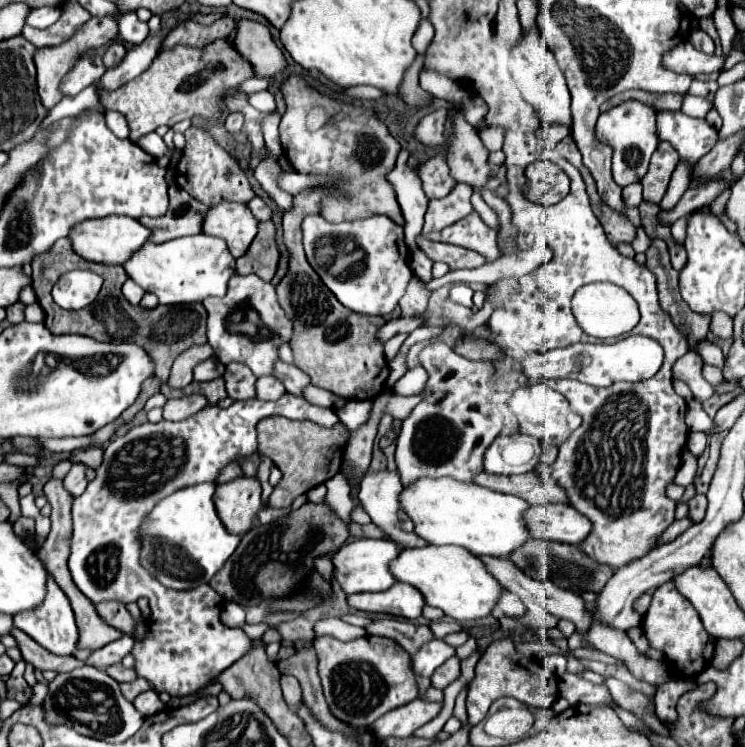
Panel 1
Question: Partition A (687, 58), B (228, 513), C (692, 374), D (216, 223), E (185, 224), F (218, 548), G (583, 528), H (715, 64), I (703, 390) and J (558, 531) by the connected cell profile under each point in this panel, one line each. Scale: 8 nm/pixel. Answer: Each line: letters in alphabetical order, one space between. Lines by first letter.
A H
B
C I
D
E
F
G J

